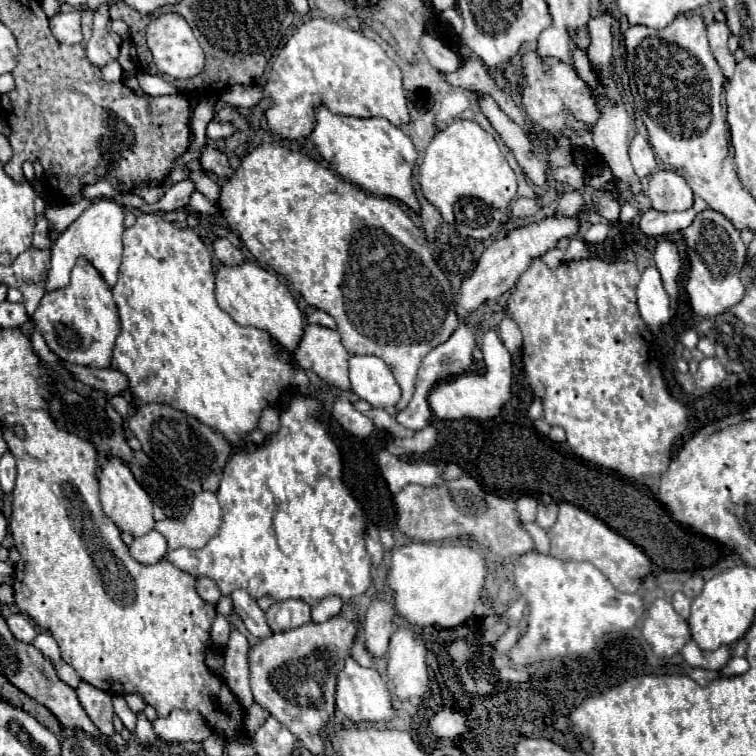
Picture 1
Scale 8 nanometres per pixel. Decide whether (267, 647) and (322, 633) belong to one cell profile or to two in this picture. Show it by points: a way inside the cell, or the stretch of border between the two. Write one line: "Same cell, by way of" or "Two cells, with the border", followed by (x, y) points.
Same cell, by way of (294, 651)

